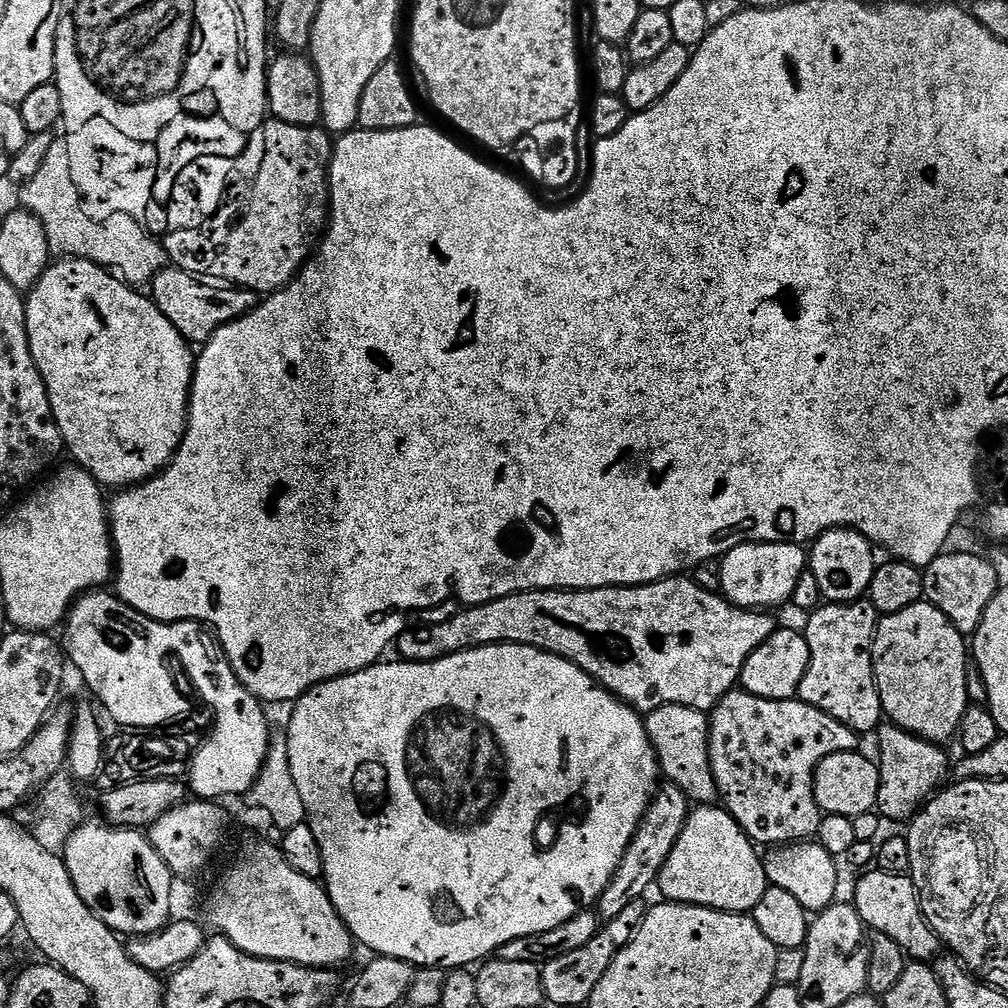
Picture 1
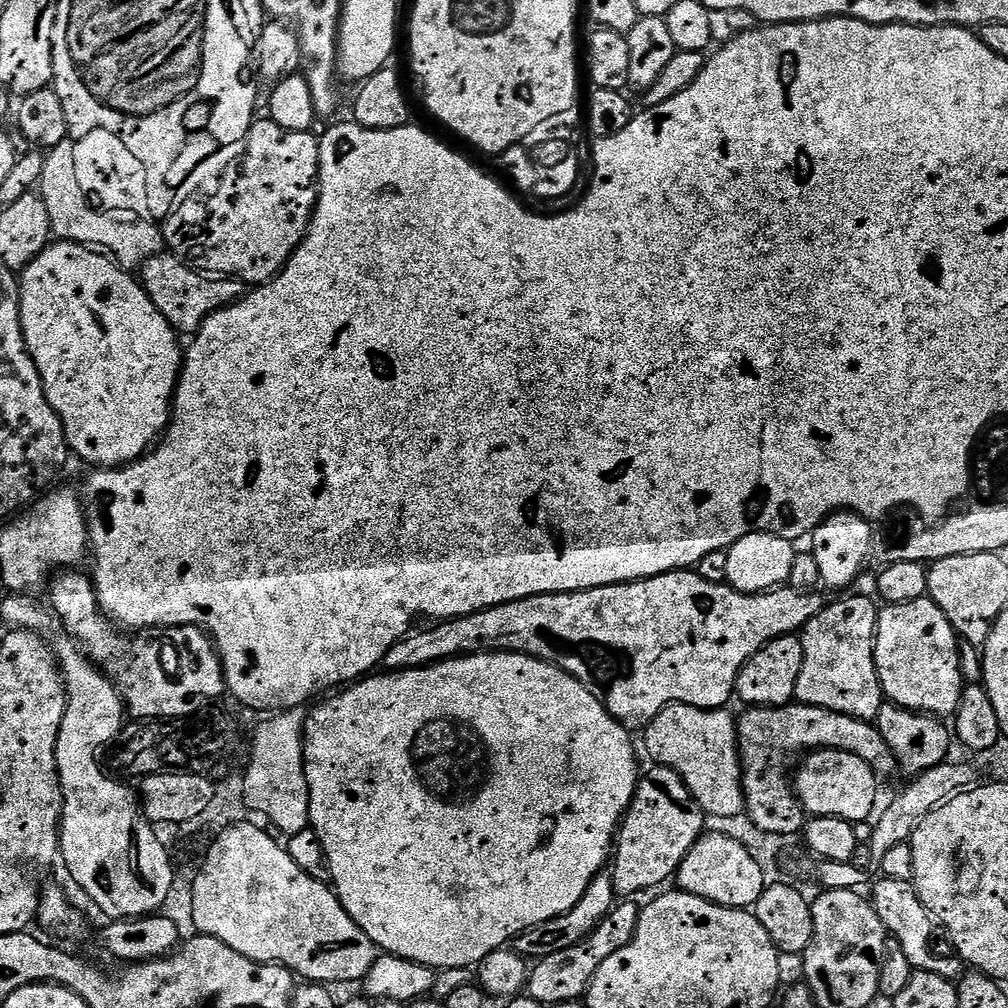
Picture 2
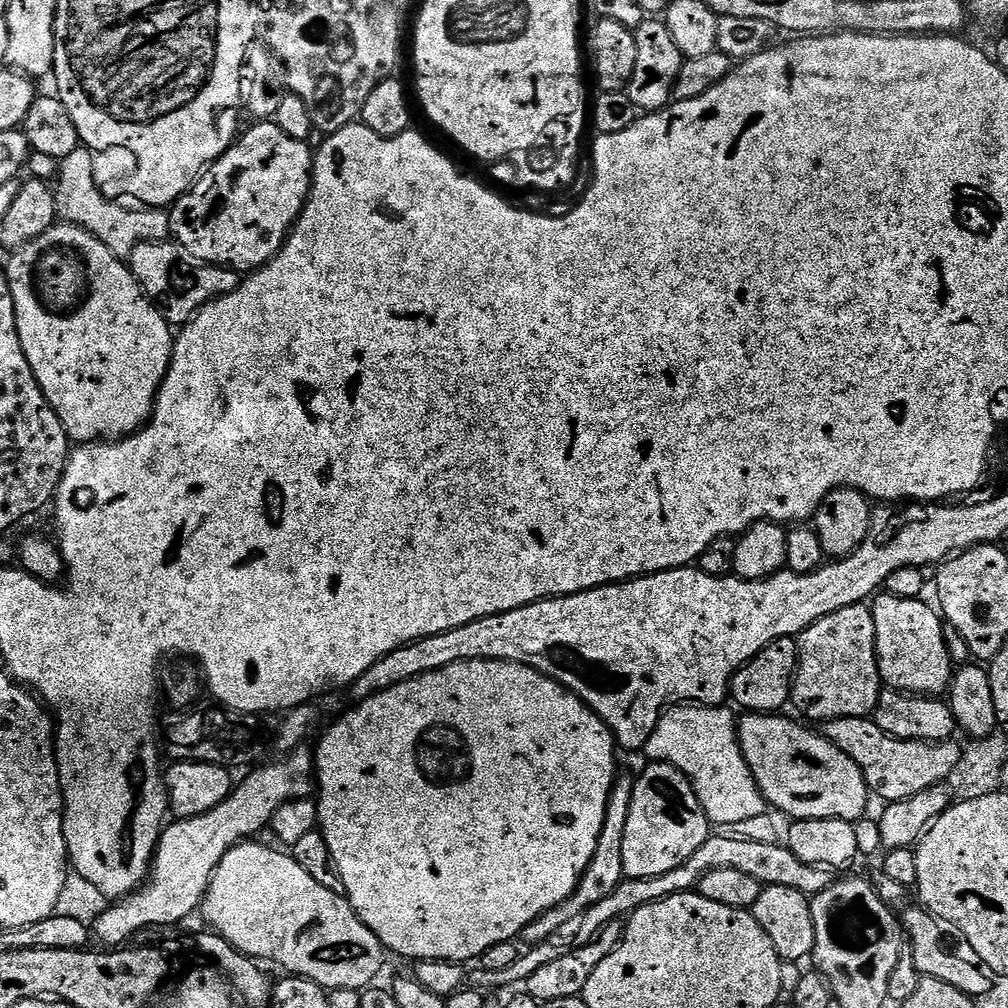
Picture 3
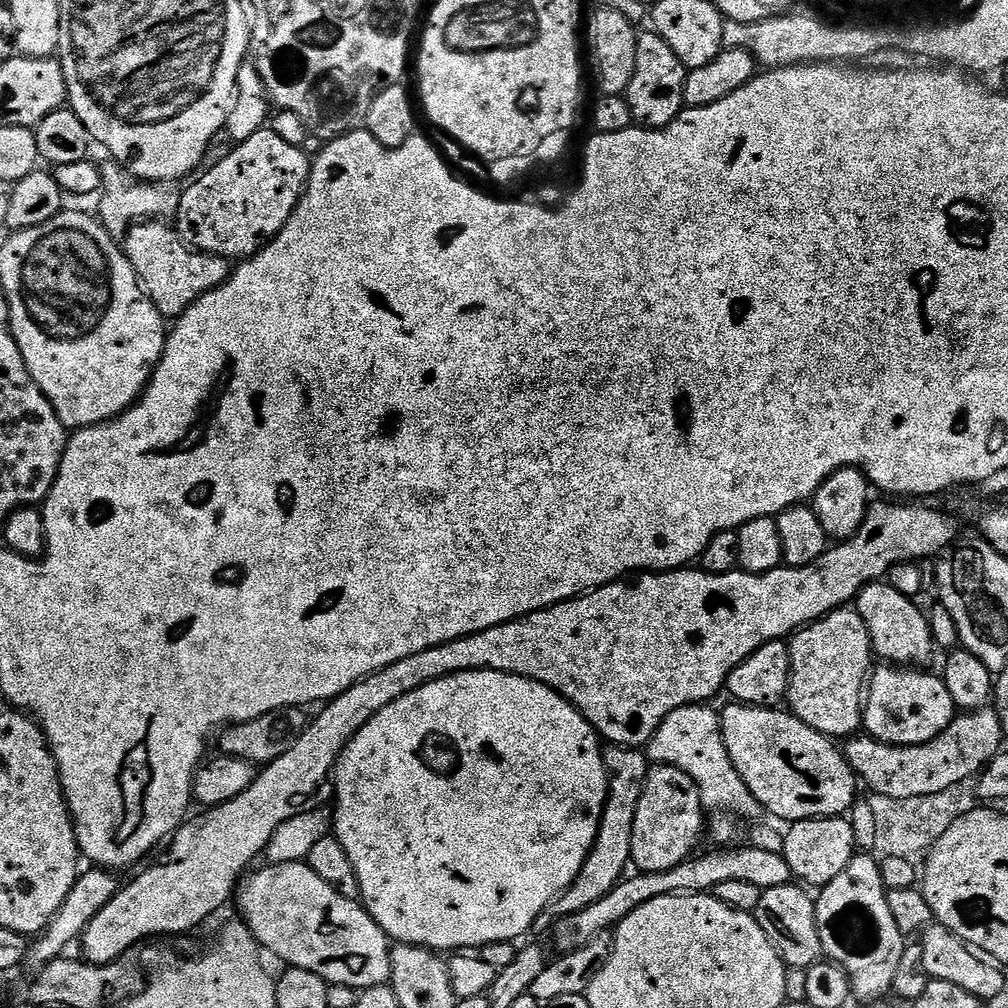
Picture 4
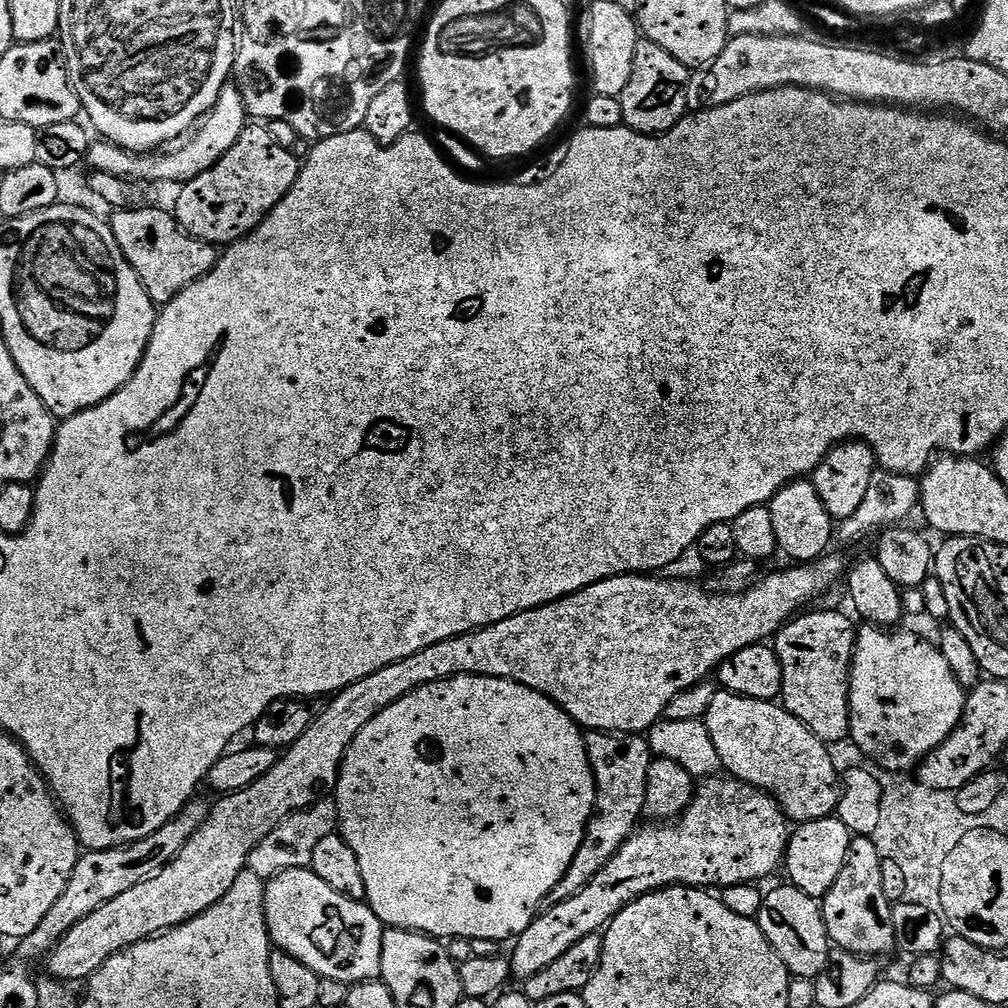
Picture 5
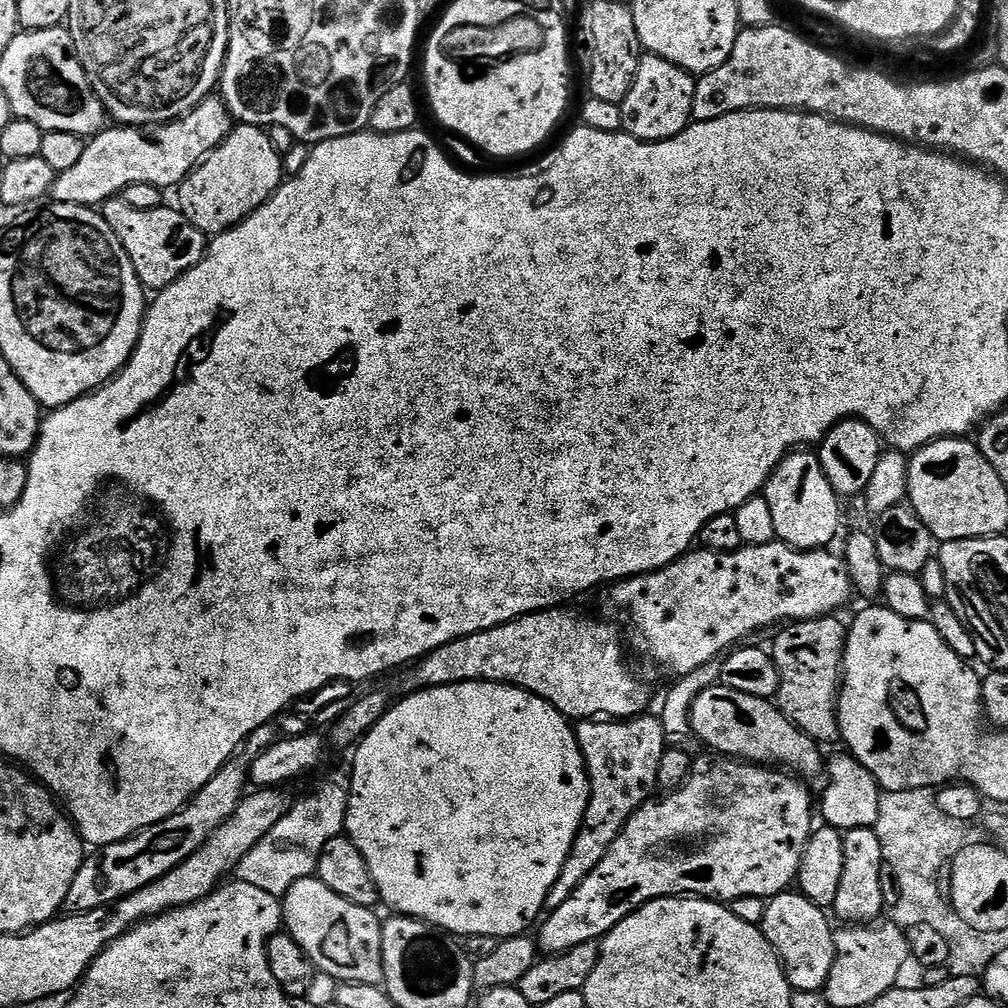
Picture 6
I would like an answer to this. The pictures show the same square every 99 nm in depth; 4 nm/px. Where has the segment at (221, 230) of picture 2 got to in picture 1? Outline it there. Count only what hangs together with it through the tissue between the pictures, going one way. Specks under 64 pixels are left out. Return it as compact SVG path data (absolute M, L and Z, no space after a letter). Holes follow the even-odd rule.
M275 118L265 119L262 142L268 148L268 157L264 160L264 172L260 172L260 181L256 184L256 200L252 200L252 212L248 212L248 220L244 220L244 224L236 228L236 236L228 240L228 248L224 248L217 260L208 260L208 266L212 267L212 278L239 284L241 288L249 288L257 294L271 294L285 288L298 275L302 265L313 255L314 245L325 231L326 217L330 212L328 165L334 144L328 139L329 133L320 126L307 128Z

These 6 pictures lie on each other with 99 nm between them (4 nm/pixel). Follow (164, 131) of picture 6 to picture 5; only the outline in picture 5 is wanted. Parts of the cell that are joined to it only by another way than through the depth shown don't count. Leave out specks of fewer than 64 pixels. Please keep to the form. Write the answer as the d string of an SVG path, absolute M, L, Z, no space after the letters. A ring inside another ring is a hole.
M235 83L224 84L207 116L196 125L194 131L183 143L176 146L181 146L181 148L173 147L171 150L156 150L151 154L141 154L127 152L117 144L96 142L88 150L87 167L90 166L89 169L93 173L101 172L102 174L116 175L129 182L145 180L148 184L177 183L176 185L179 185L181 182L198 178L198 174L210 170L231 150L234 142L238 142L238 138L244 133L244 129L249 123L250 117L246 96L243 96L239 90L241 91ZM172 150L173 152L168 152Z

